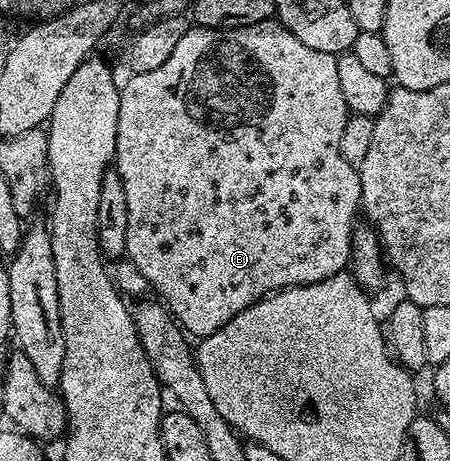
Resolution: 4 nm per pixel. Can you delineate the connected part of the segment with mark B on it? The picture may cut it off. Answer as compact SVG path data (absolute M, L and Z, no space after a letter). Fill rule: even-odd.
M270 19L270 20L266 20L266 21L265 21L265 22L261 22L261 23L260 23L260 24L254 24L254 25L253 25L253 26L249 26L249 27L248 27L248 28L200 28L200 27L198 27L198 26L191 26L191 27L188 27L188 29L187 29L187 32L186 32L186 34L184 34L184 35L183 35L183 37L182 37L182 38L181 38L181 42L177 42L177 46L176 46L176 48L174 48L174 49L173 49L173 54L169 54L169 58L168 58L168 60L167 60L167 61L166 61L166 62L165 62L165 63L163 63L163 64L162 64L162 65L161 65L161 66L157 66L157 70L145 70L145 71L144 71L144 72L136 72L136 73L134 73L134 74L131 74L131 75L128 75L128 77L129 77L129 78L128 78L128 80L127 80L127 85L126 85L126 84L125 84L125 83L124 83L124 84L123 84L123 85L122 85L122 88L121 88L121 91L120 91L120 94L119 94L119 117L118 117L118 118L117 118L117 138L116 138L116 139L115 139L115 159L114 159L114 161L113 161L113 168L114 168L114 171L116 171L116 172L118 172L118 173L119 173L119 177L120 177L120 178L121 178L121 186L123 186L123 187L124 187L124 188L125 188L125 202L126 202L126 204L127 204L127 205L129 205L129 230L128 230L128 231L127 231L127 251L126 251L126 253L125 253L125 256L126 256L126 259L128 259L128 260L131 260L131 261L132 261L132 262L133 262L133 266L137 266L137 270L141 270L141 274L145 274L145 278L146 278L146 279L147 279L147 282L148 282L148 285L149 285L149 288L150 288L150 291L151 291L151 292L152 292L152 293L154 293L154 295L155 295L155 296L156 296L156 297L158 297L158 299L159 299L159 300L160 300L160 301L162 301L162 303L164 303L164 304L166 304L166 306L167 306L167 310L168 310L168 312L170 312L170 313L171 313L171 315L172 315L172 316L174 316L174 317L175 317L175 320L176 320L176 321L177 321L177 322L178 322L178 324L179 324L179 327L180 327L180 328L182 328L182 329L183 329L183 331L184 331L184 333L187 333L187 334L190 334L190 335L191 335L191 336L192 336L192 337L195 337L195 338L202 338L202 337L204 337L204 336L208 336L208 335L209 335L209 334L213 334L213 333L214 333L214 332L216 332L216 331L217 331L217 330L221 330L221 326L225 326L225 322L229 322L229 318L233 318L233 317L234 317L234 316L236 316L236 315L237 315L237 314L241 314L241 310L245 310L245 309L246 309L246 308L248 308L248 307L249 307L249 306L253 306L253 305L254 305L254 304L256 304L256 303L257 303L257 301L259 301L259 300L264 300L264 298L266 298L266 296L270 296L270 295L271 295L271 293L273 293L273 292L279 292L279 291L281 291L281 289L282 289L282 288L292 288L292 287L293 287L293 286L305 286L305 285L306 285L306 284L312 284L312 283L313 283L313 282L321 282L321 281L322 281L322 280L324 280L324 279L325 279L325 278L329 278L329 277L330 277L330 276L332 276L332 275L333 275L333 274L337 274L337 273L338 273L338 272L341 272L341 271L344 271L344 269L346 269L346 268L347 268L347 267L348 267L348 265L350 265L350 263L351 263L351 236L352 236L352 235L353 235L353 233L355 233L355 226L356 226L356 223L357 223L357 217L355 217L355 211L356 211L356 212L357 212L357 213L358 213L358 212L359 212L359 211L360 211L360 208L361 208L361 201L362 201L362 198L363 198L363 195L362 195L362 194L361 194L361 182L360 182L360 181L359 181L359 174L358 174L358 171L357 171L357 168L356 168L356 165L353 165L353 164L350 164L350 163L349 163L349 162L345 162L345 158L344 158L344 157L343 157L343 155L342 155L342 154L341 154L341 134L342 134L342 132L343 132L343 131L344 131L344 130L345 130L345 122L346 122L346 121L347 121L347 118L348 118L348 115L349 115L349 109L348 109L348 106L347 106L347 103L346 103L346 102L345 102L345 97L344 97L344 96L343 96L343 95L341 95L341 85L340 85L340 84L339 84L339 81L338 81L338 79L337 79L337 56L336 56L336 54L325 54L325 53L324 53L324 52L322 52L322 51L321 51L321 50L313 50L313 46L305 46L305 42L301 42L301 38L293 38L293 34L292 34L292 33L291 33L291 31L289 31L289 29L287 29L287 28L286 28L286 26L285 26L285 25L283 25L283 24L281 24L281 23L278 23L278 22L276 22L276 21L275 21L275 20L274 20L274 19Z

